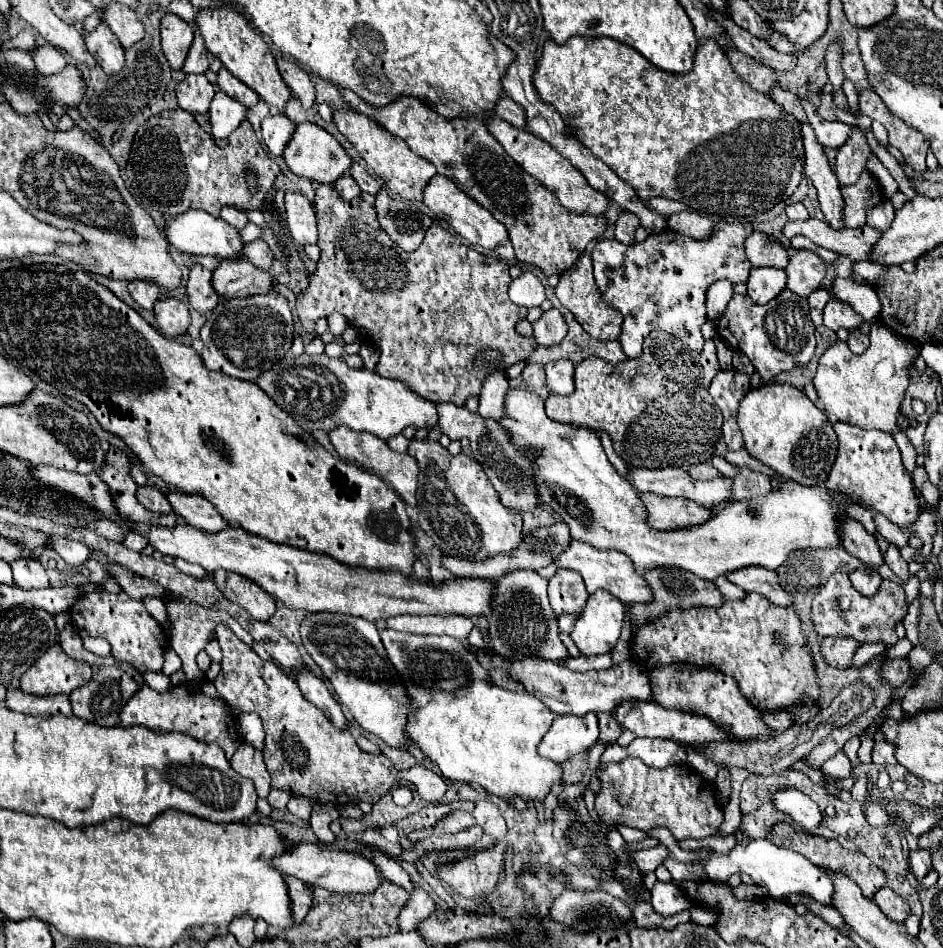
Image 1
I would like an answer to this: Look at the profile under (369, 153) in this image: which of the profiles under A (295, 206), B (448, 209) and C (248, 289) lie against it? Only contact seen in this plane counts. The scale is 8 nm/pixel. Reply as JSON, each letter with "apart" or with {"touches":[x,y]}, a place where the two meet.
{"A":"apart","B":{"touches":[426,186]},"C":"apart"}

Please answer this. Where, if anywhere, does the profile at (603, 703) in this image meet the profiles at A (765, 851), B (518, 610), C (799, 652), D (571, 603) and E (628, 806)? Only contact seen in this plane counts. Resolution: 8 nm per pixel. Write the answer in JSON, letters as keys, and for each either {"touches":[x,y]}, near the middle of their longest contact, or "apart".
{"A":"apart","B":{"touches":[529,656]},"C":{"touches":[639,665]},"D":"apart","E":"apart"}

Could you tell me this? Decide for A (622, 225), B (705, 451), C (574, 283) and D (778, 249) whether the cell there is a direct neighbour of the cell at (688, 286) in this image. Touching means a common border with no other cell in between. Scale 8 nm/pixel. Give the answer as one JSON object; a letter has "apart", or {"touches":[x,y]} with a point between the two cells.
{"A":{"touches":[624,243]},"B":{"touches":[673,336]},"C":{"touches":[603,299]},"D":{"touches":[745,251]}}

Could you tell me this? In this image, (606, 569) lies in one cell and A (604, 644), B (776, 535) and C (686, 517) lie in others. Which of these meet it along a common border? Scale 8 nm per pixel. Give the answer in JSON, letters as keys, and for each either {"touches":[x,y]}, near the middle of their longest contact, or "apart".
{"A":{"touches":[610,593]},"B":{"touches":[610,550]},"C":"apart"}

